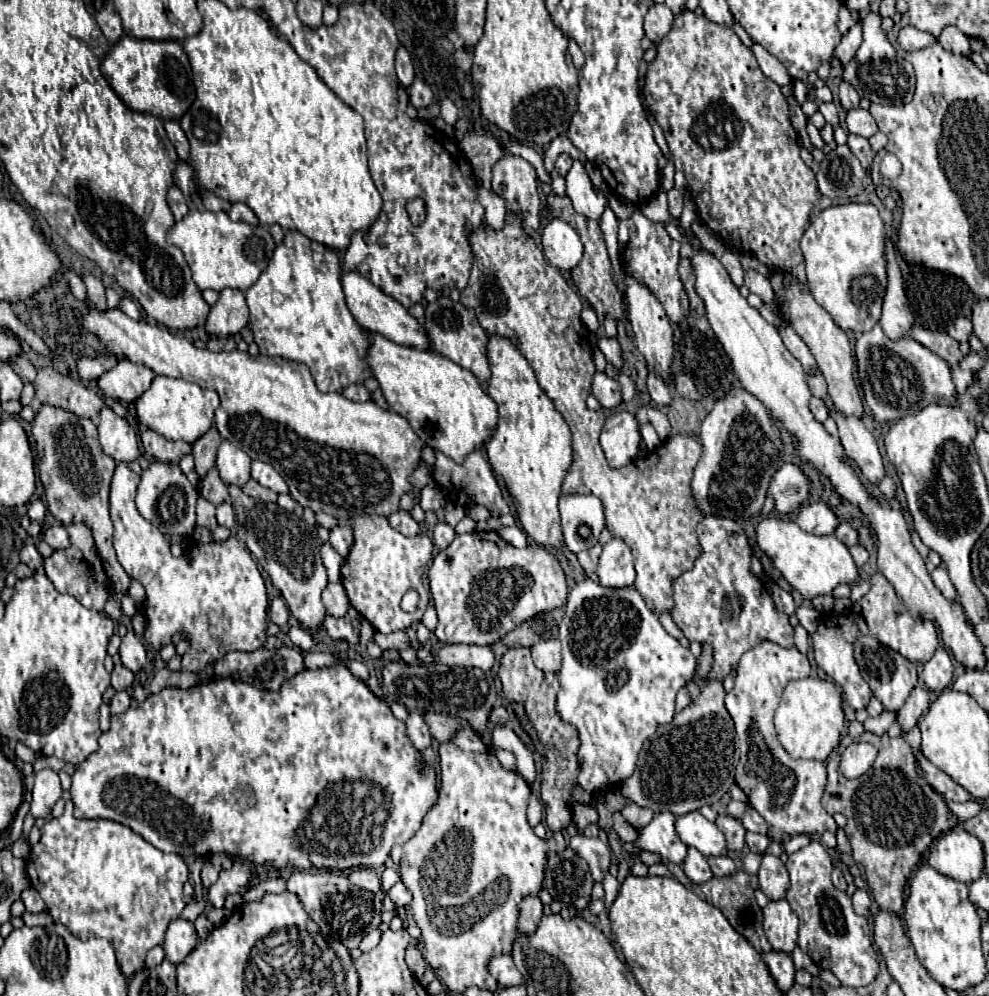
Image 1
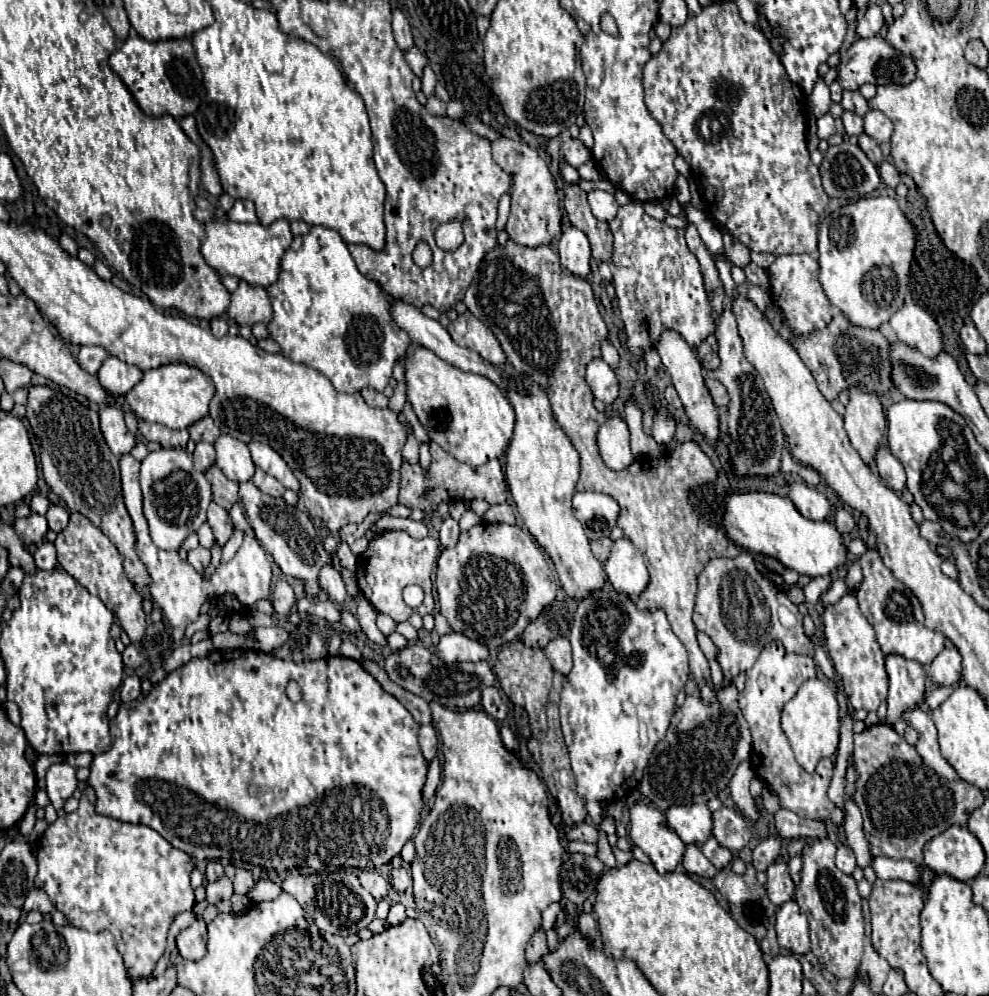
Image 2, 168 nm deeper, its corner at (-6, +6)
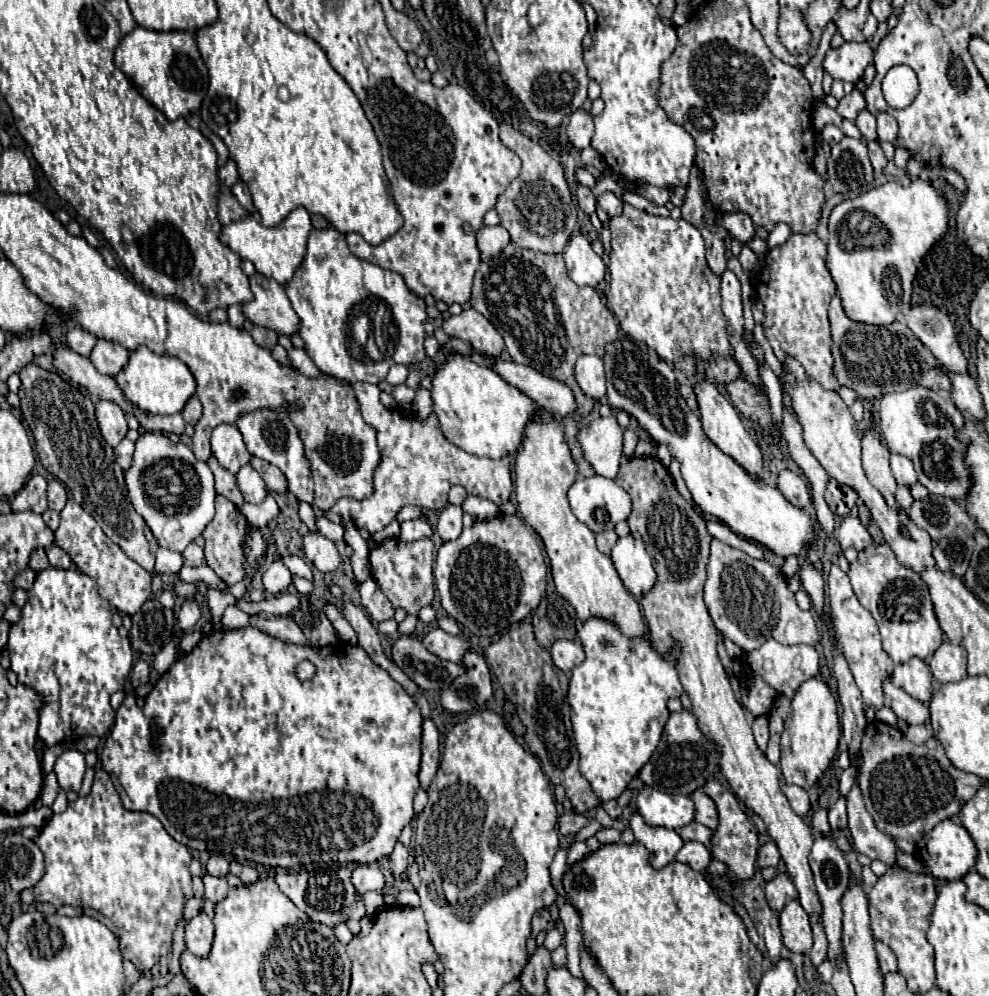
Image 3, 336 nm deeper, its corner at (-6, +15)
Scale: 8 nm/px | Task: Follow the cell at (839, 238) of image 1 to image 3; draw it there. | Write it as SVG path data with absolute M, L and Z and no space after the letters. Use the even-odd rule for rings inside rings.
M921 178L909 186L887 182L835 206L829 216L825 264L843 300L845 314L863 324L891 324L911 300L913 278L923 256L945 230L947 204L939 192Z

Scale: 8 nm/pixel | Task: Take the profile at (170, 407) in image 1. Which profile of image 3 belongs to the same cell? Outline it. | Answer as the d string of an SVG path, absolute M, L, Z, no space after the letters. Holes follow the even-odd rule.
M145 346L129 352L129 362L123 368L123 372L117 374L115 380L129 402L133 402L137 408L151 412L151 414L183 412L187 400L197 390L197 382L193 380L193 374L181 360L177 360L173 356L157 356L155 352L147 350Z

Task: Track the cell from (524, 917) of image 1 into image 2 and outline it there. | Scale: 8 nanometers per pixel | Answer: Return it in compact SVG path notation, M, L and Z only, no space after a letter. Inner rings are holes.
M539 929L539 931L531 937L531 941L529 941L529 945L527 945L527 963L529 963L529 965L531 965L531 963L537 963L537 961L541 961L547 953L549 953L549 949L547 949L547 941L545 941L545 933Z

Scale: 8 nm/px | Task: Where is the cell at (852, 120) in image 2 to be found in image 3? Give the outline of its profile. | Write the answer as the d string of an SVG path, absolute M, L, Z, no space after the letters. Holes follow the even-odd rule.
M869 110L859 112L859 116L857 116L857 120L855 120L855 126L859 128L859 132L861 132L867 140L875 140L875 138L877 138L877 132L875 132L875 116L873 116Z

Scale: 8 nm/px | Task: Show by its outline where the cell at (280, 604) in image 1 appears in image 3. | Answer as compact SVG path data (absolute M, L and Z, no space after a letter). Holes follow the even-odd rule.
M273 562L263 572L263 586L267 592L271 592L275 596L285 592L291 586L291 582L293 582L293 574L289 572L289 568L283 562Z

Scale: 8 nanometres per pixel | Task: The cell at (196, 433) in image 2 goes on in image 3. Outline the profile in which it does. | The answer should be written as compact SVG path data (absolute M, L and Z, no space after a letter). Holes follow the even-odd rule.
M193 396L193 398L187 402L187 406L183 408L183 418L185 418L185 422L187 422L187 424L195 426L195 424L197 424L197 420L201 418L201 412L203 412L201 400L197 400L197 396Z

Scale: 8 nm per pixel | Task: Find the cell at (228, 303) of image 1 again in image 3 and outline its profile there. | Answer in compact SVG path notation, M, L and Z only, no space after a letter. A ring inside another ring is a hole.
M259 272L253 274L249 282L253 290L253 300L243 304L245 318L257 326L271 328L285 336L297 332L299 318L291 308L291 302L285 294L285 286Z

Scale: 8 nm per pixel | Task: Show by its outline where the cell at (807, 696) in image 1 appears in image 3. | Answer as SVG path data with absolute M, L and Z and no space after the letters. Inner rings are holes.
M809 678L805 680L793 700L789 714L785 718L785 730L781 734L781 772L787 784L797 784L801 788L811 788L823 772L829 768L831 758L837 752L837 742L841 738L841 726L837 718L837 704L825 680Z

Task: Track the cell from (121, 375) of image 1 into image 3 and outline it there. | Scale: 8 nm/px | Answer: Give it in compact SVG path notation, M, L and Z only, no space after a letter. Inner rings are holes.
M97 340L89 360L95 364L95 368L101 374L107 374L107 376L115 378L125 368L125 364L129 362L129 352L115 342Z

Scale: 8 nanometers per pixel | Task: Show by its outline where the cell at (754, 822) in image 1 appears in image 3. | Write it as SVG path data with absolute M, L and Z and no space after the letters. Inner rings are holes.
M839 798L839 800L829 808L829 826L831 826L833 832L837 832L837 830L847 830L845 798Z

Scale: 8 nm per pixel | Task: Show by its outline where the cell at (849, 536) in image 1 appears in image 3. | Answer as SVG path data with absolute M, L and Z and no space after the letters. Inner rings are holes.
M829 480L825 500L835 516L845 518L845 516L849 516L851 508L857 504L857 492L851 490L849 486L839 484L837 480Z

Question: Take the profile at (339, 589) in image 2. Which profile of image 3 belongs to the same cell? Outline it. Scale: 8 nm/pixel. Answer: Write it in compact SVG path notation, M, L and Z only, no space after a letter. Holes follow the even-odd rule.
M309 532L303 540L305 556L313 562L313 566L319 572L335 572L339 566L339 552L331 540L327 540L323 534Z

